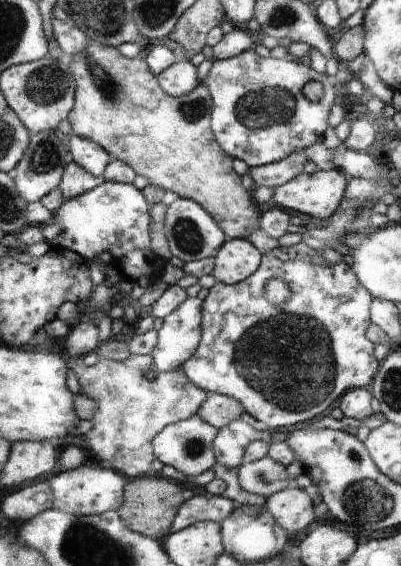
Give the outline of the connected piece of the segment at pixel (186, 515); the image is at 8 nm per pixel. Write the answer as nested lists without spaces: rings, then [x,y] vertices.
[[[194,496],[186,500],[185,505],[178,512],[174,522],[173,532],[179,532],[188,526],[198,522],[223,522],[233,514],[238,504],[225,496],[206,498],[206,496]]]

